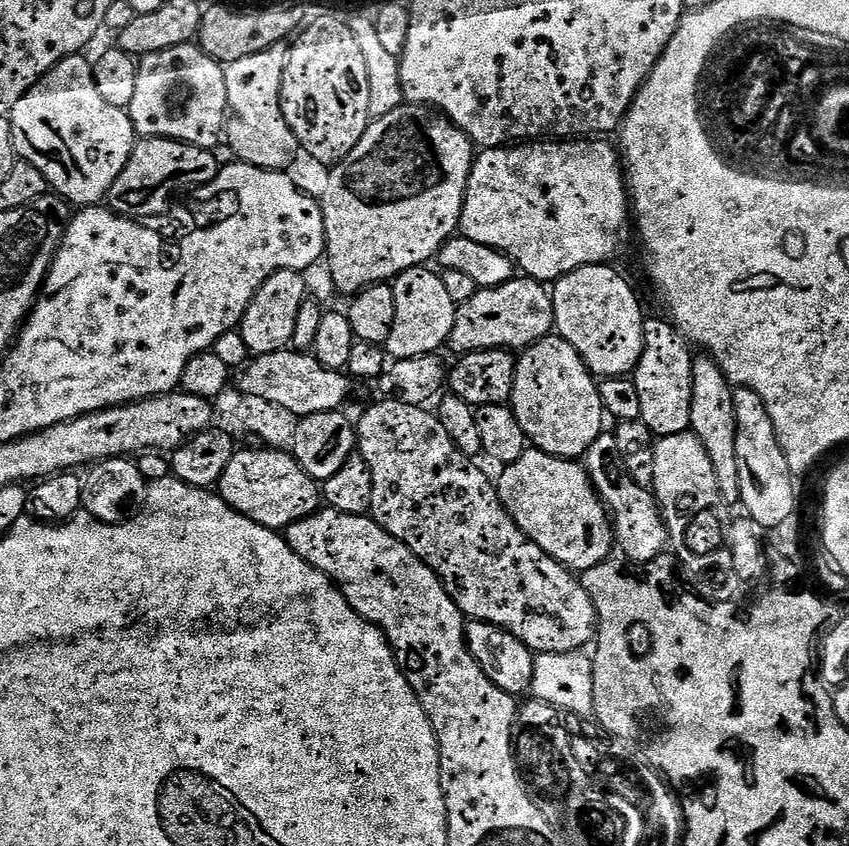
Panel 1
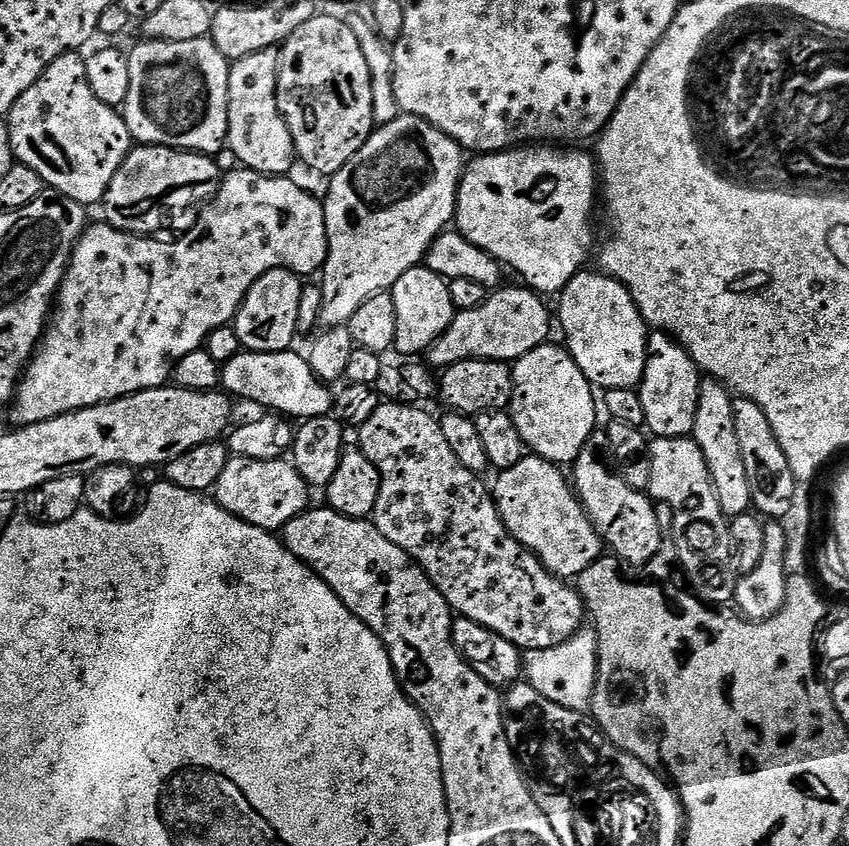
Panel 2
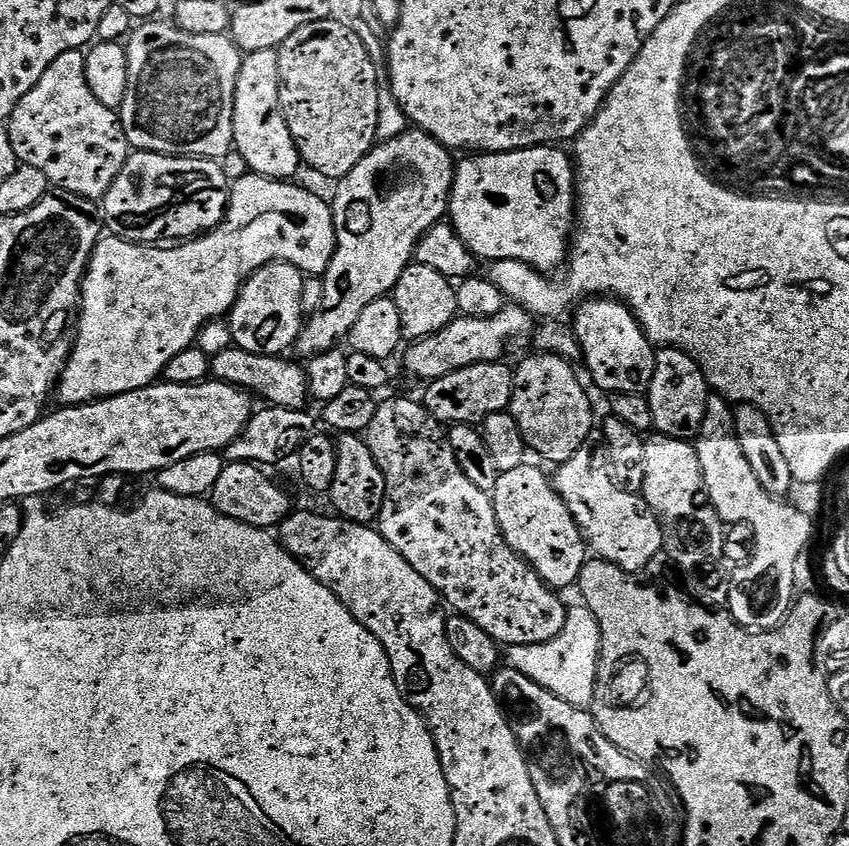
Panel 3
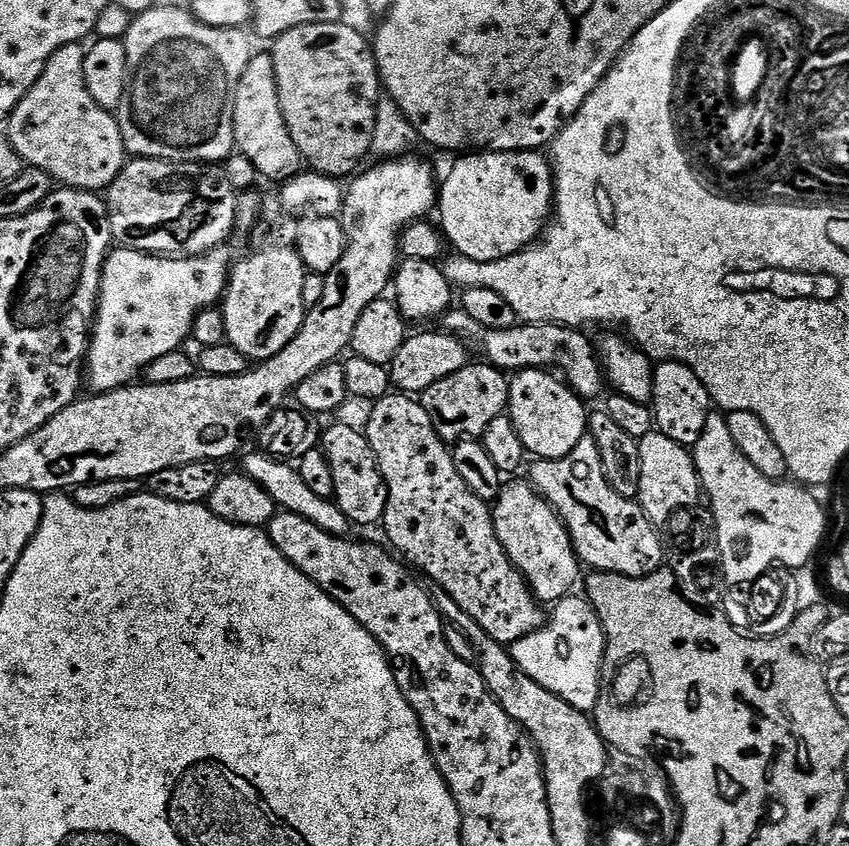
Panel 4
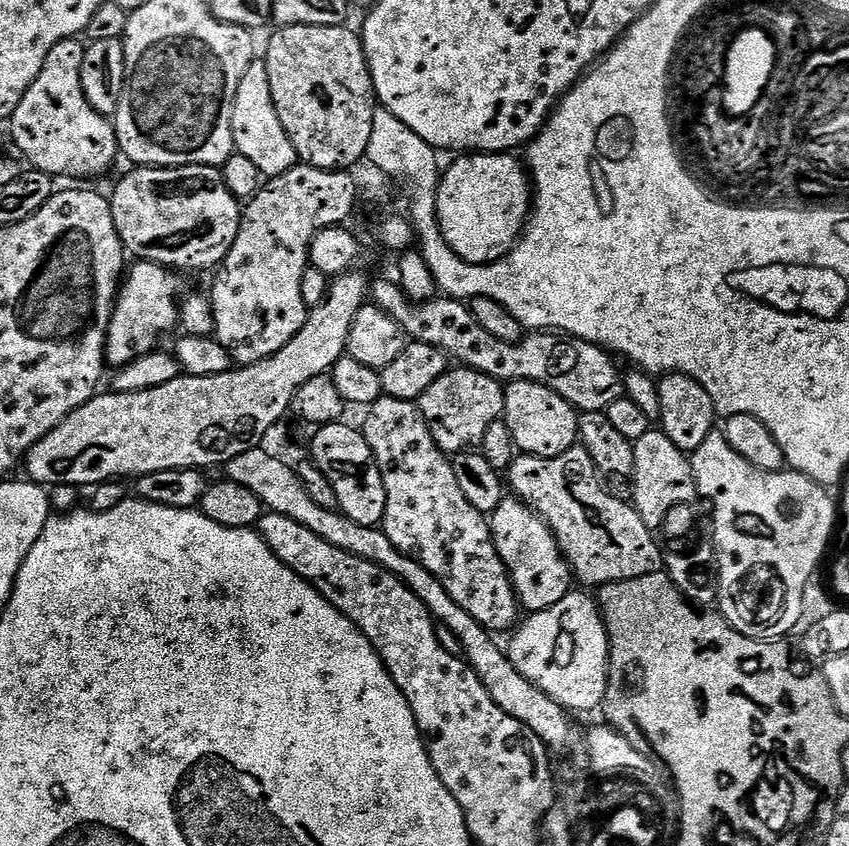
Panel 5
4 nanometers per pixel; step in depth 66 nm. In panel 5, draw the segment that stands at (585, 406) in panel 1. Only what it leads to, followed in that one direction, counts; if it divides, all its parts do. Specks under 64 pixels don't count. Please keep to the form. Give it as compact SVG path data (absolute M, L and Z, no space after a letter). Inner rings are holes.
M513 380L504 389L503 421L508 424L515 447L525 456L541 456L549 460L577 447L580 416L566 398L545 384L529 380Z

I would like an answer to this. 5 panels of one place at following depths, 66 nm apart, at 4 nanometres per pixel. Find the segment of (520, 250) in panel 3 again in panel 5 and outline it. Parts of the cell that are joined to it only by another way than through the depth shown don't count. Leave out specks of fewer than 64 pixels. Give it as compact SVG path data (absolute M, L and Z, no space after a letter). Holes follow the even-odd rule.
M460 154L455 157L456 160L448 169L443 169L439 177L439 188L437 190L437 220L441 224L442 237L450 244L451 250L458 254L461 260L468 264L492 264L496 260L503 260L509 252L516 246L517 240L520 239L527 223L528 217L532 210L532 201L534 199L534 189L525 165L515 160L512 154Z

